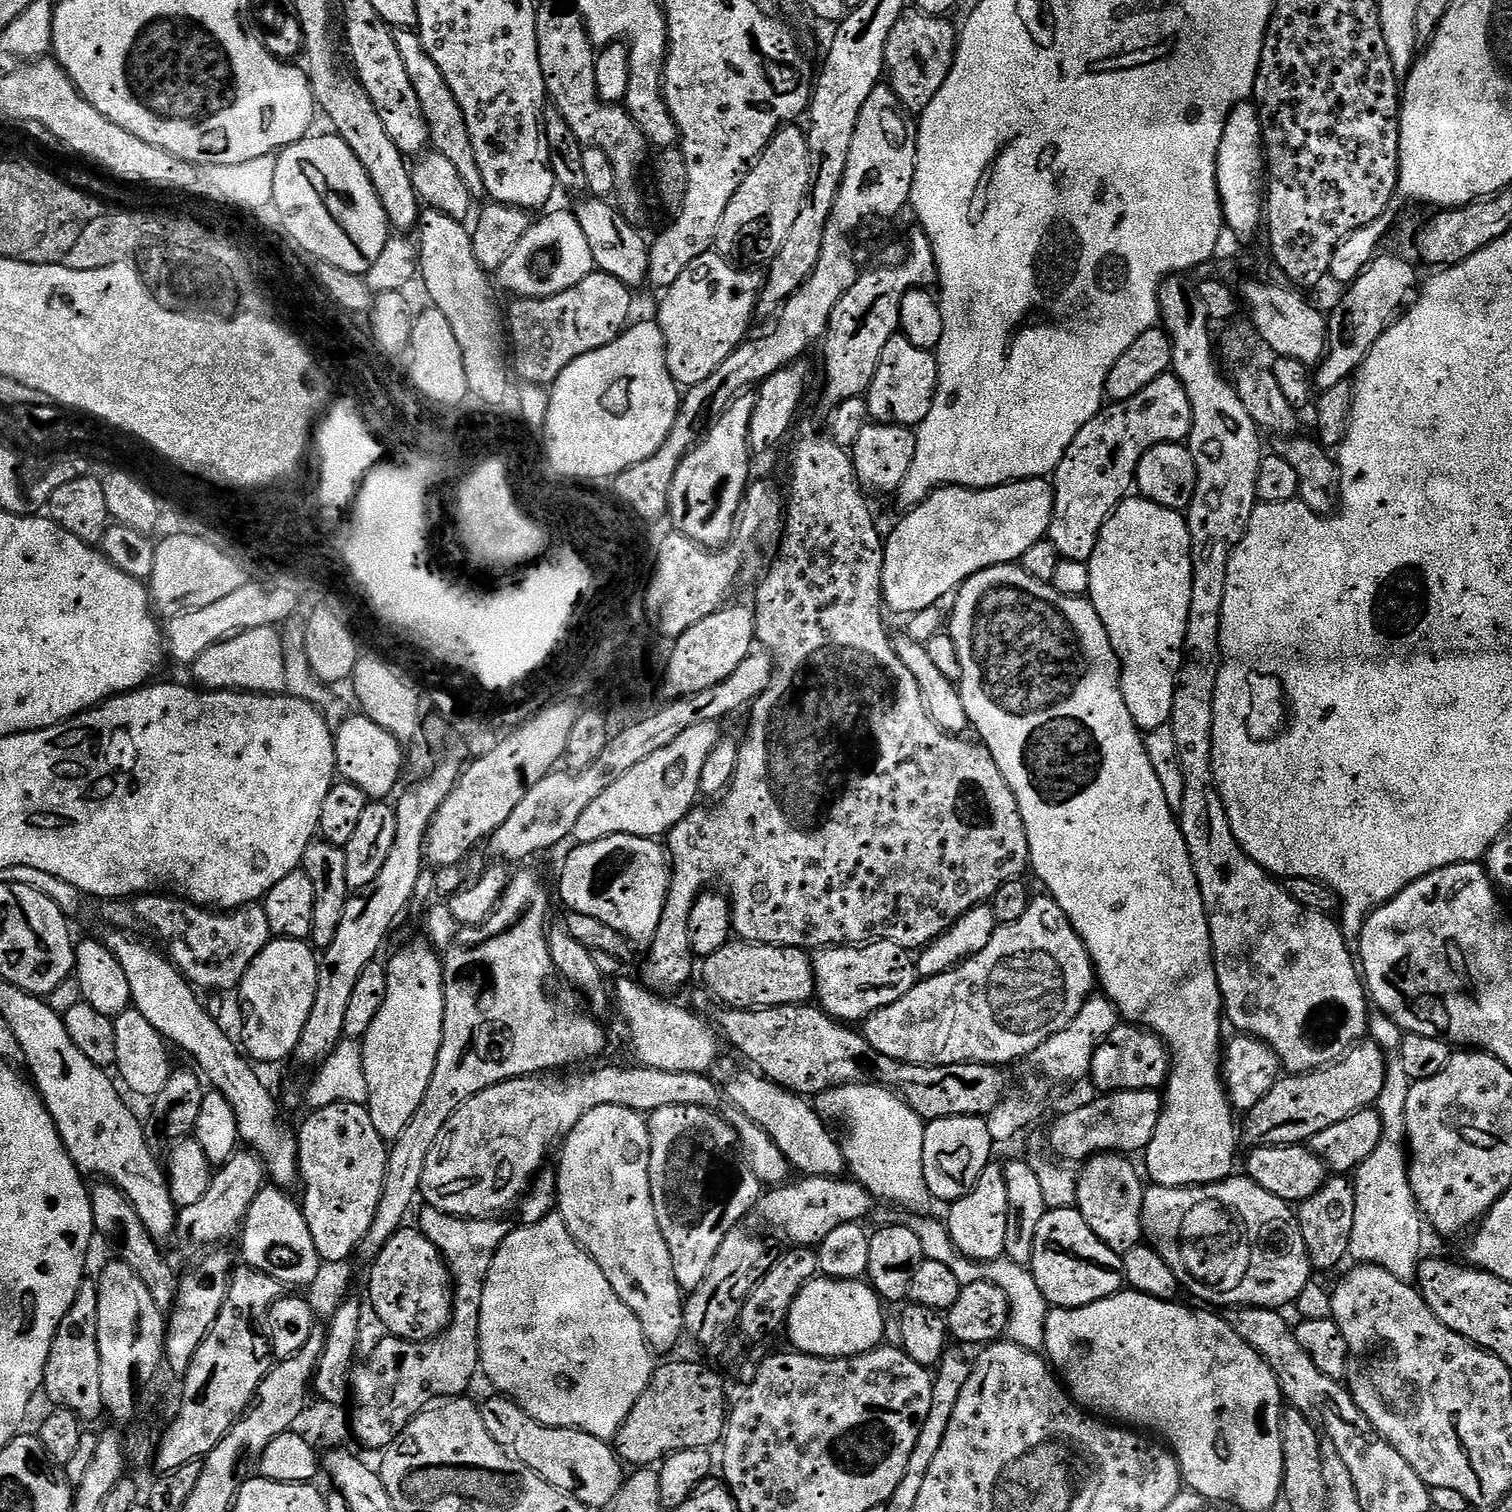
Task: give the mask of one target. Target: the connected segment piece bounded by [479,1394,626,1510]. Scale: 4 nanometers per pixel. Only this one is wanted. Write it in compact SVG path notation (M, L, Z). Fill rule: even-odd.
M492 1394L485 1404L479 1405L479 1410L482 1423L498 1446L537 1472L543 1480L550 1482L550 1486L570 1494L588 1509L607 1509L624 1485L625 1469L609 1441L594 1438L594 1434L586 1434L580 1428L551 1428L539 1424L515 1400L503 1394Z

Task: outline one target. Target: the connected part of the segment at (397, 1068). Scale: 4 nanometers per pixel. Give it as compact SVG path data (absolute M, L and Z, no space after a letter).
M422 938L414 941L412 947L398 951L390 962L387 961L386 967L386 999L360 1045L363 1050L363 1070L366 1073L368 1113L379 1136L386 1142L394 1142L413 1120L437 1064L445 1022L444 971L439 953L429 941Z

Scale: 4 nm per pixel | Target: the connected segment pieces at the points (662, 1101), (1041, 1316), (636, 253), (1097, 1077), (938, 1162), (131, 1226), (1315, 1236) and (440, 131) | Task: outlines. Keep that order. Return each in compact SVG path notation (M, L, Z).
M635 1066L636 1068L600 1068L597 1072L588 1072L585 1076L576 1076L573 1080L555 1080L557 1077L552 1074L525 1076L515 1080L504 1080L501 1084L490 1086L486 1090L482 1090L477 1096L471 1096L468 1101L457 1110L452 1117L446 1122L446 1126L442 1126L442 1130L438 1134L438 1138L434 1138L434 1142L430 1146L430 1154L426 1154L426 1166L422 1174L422 1182L420 1183L420 1196L423 1203L429 1208L437 1208L451 1216L460 1216L464 1220L482 1220L485 1218L495 1217L497 1214L504 1214L508 1207L515 1205L517 1201L523 1197L528 1191L533 1180L536 1179L538 1173L545 1167L544 1159L548 1156L548 1151L552 1147L555 1149L557 1145L563 1141L569 1132L574 1130L576 1123L582 1119L590 1110L594 1110L599 1104L613 1104L614 1106L626 1106L630 1110L641 1114L651 1114L665 1108L666 1106L702 1106L713 1110L723 1109L726 1104L725 1093L721 1087L716 1086L711 1079L711 1075L702 1072L671 1072L670 1070L654 1070L653 1068L645 1068L643 1066Z
M940 1222L940 1225L936 1228L936 1252L934 1252L934 1258L938 1262L942 1262L942 1266L950 1266L950 1270L954 1270L954 1278L958 1278L961 1286L979 1280L989 1280L994 1286L1001 1288L1010 1302L1007 1339L1023 1348L1043 1349L1044 1327L1046 1326L1050 1305L1048 1299L1042 1294L1042 1290L1038 1290L1038 1282L1034 1282L1031 1271L1010 1262L1007 1258L981 1262L961 1256L960 1251L952 1244L947 1223L944 1222Z
M584 198L574 208L578 218L578 226L582 226L582 234L586 234L586 242L590 242L590 254L594 254L594 262L599 271L618 278L629 288L636 290L645 283L648 275L649 241L639 236L637 229L629 222L620 209L604 198Z
M1120 1022L1094 1050L1090 1081L1100 1094L1147 1088L1160 1090L1165 1087L1169 1071L1170 1057L1164 1041L1143 1027Z
M951 1116L924 1125L924 1177L933 1201L955 1202L975 1186L982 1170L993 1159L994 1142L982 1116Z
M96 1182L91 1185L92 1213L94 1214L94 1226L96 1232L104 1240L109 1240L116 1247L115 1255L123 1260L138 1278L146 1284L146 1290L150 1290L150 1298L162 1310L171 1309L176 1302L176 1286L178 1272L168 1265L166 1257L160 1253L161 1245L146 1230L142 1218L138 1218L138 1210L130 1206L126 1194L107 1182Z
M1336 1174L1310 1198L1299 1201L1295 1209L1296 1223L1300 1225L1302 1242L1317 1273L1328 1272L1349 1259L1350 1233L1354 1230L1354 1190L1355 1183L1347 1175Z
M400 30L395 33L395 38L398 54L402 57L402 63L406 65L406 75L410 77L410 82L418 93L418 102L422 102L422 114L428 123L431 147L455 166L466 190L470 190L473 198L483 197L485 190L482 170L478 170L474 142L470 142L470 130L466 126L462 106L458 106L458 98L454 98L450 86L446 86L446 78L442 78L442 70L438 70L434 58L426 54L426 46L422 46L419 31Z

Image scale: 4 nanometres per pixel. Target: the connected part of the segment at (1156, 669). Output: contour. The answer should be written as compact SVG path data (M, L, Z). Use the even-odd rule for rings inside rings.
M1139 494L1129 495L1115 510L1112 517L1104 523L1098 534L1098 546L1094 546L1094 554L1087 562L1090 570L1090 590L1087 599L1092 601L1094 610L1098 610L1098 618L1102 618L1102 626L1106 626L1106 634L1110 634L1110 642L1120 660L1120 689L1126 702L1126 710L1130 710L1130 718L1145 733L1154 731L1156 727L1167 725L1172 719L1174 706L1174 690L1178 670L1184 661L1184 639L1186 638L1186 622L1190 618L1190 586L1192 585L1192 547L1190 546L1190 530L1183 511L1167 508L1153 500L1146 500Z

